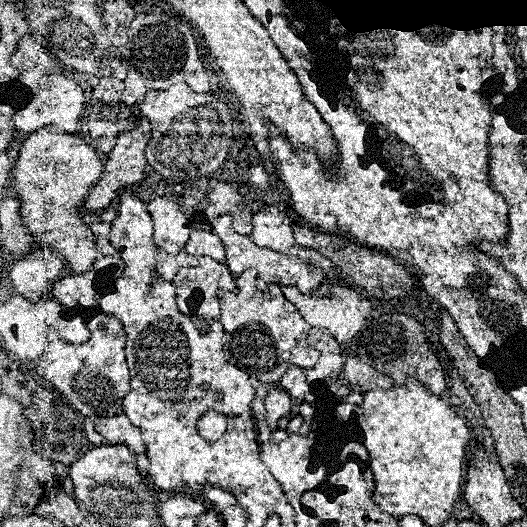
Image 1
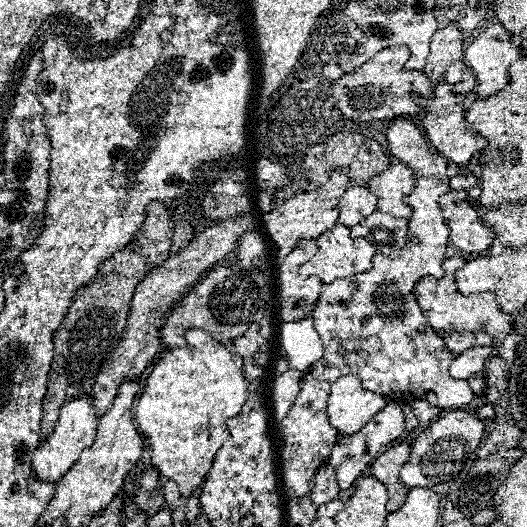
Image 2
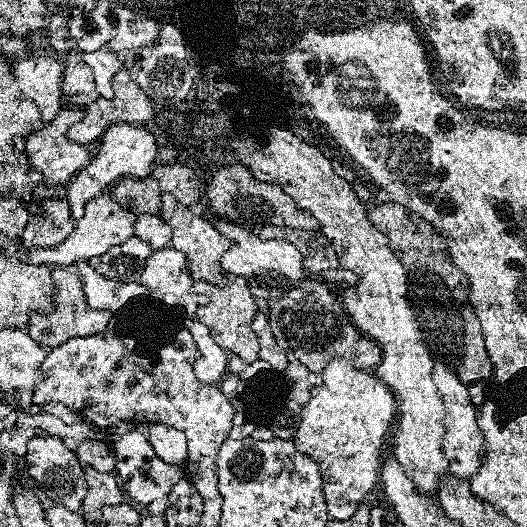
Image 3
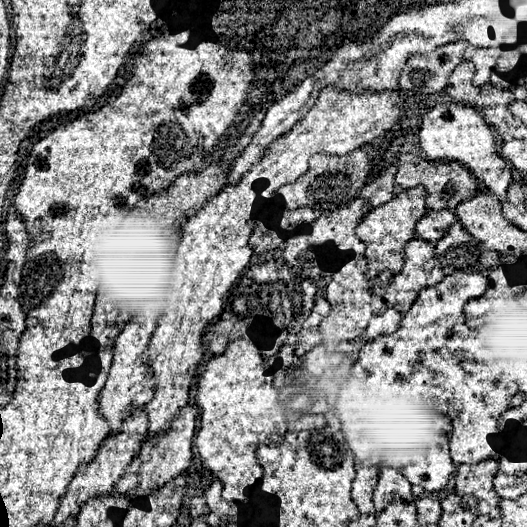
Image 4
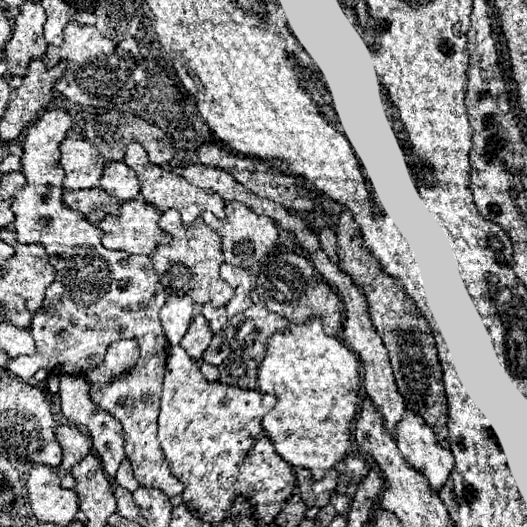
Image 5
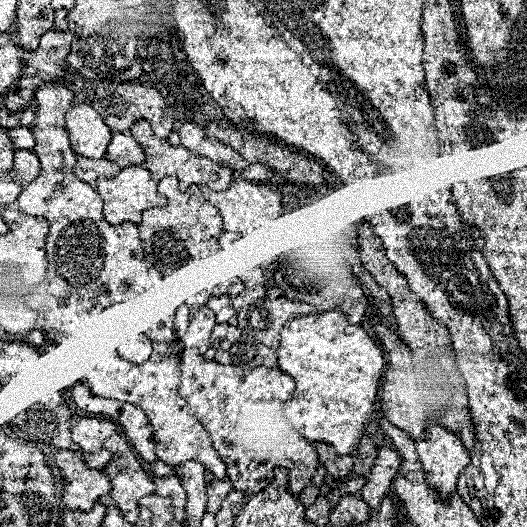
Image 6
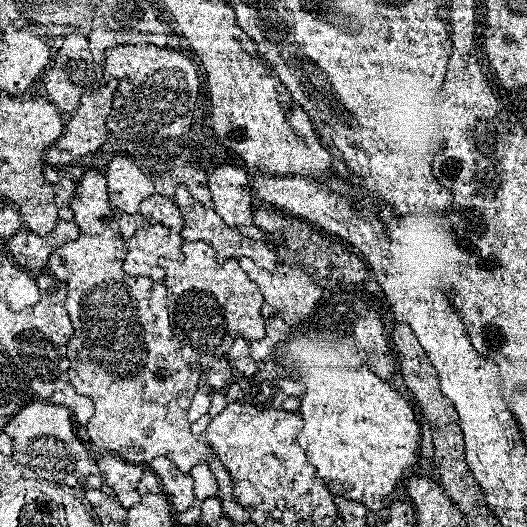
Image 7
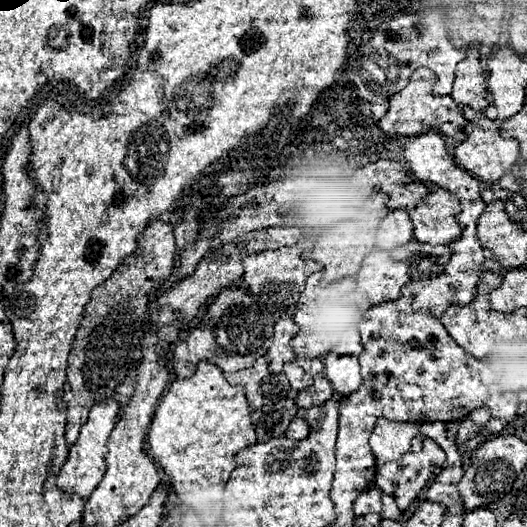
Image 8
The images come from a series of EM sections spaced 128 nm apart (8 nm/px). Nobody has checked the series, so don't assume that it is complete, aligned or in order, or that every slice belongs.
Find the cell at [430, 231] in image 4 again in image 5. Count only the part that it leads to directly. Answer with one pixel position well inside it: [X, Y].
[118, 180]

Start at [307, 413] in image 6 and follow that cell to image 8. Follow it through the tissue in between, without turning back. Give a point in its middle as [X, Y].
[201, 422]

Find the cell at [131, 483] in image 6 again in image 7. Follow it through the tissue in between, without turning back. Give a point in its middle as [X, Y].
[150, 522]

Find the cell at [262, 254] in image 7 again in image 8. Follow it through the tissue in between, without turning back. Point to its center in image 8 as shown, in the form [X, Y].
[340, 249]

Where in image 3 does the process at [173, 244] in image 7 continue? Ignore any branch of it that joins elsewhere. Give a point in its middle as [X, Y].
[166, 277]

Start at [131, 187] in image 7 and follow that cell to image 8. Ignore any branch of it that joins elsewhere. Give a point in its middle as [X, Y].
[434, 221]

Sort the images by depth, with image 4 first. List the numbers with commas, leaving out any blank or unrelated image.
4, 3, 8, 2, 5, 6, 1, 7

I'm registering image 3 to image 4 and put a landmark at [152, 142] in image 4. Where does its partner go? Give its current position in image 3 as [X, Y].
[429, 162]

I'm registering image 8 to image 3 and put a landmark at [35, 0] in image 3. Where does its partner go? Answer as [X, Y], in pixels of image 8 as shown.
[515, 0]

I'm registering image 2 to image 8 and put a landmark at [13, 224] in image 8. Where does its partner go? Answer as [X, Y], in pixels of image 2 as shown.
[5, 184]

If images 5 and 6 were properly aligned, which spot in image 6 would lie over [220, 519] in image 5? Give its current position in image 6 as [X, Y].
[253, 495]

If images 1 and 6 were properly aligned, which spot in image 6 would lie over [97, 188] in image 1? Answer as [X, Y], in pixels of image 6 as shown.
[22, 88]

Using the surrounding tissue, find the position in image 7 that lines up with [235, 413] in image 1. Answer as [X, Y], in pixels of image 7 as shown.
[176, 380]

